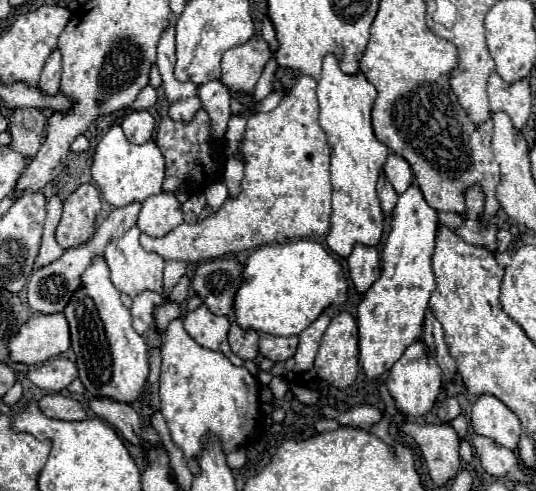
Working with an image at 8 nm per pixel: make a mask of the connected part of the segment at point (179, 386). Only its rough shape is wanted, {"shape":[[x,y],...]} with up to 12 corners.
{"shape":[[170,324],[160,412],[192,474],[260,428],[258,380]]}

